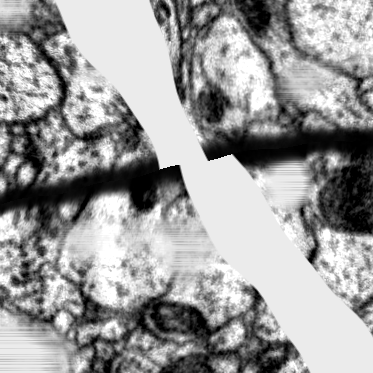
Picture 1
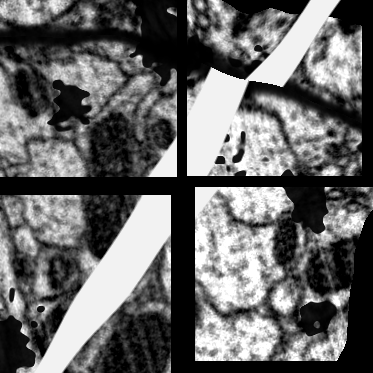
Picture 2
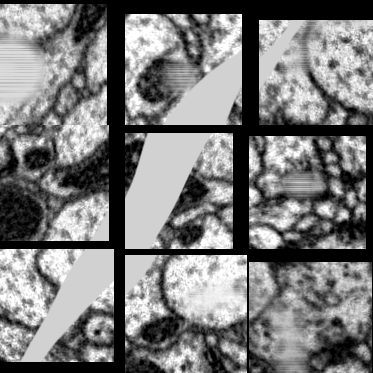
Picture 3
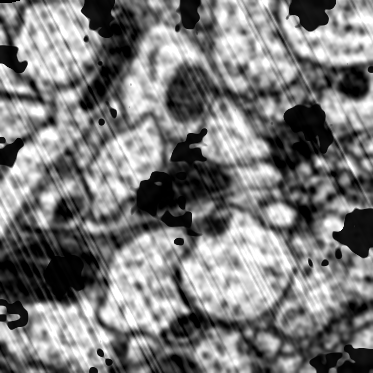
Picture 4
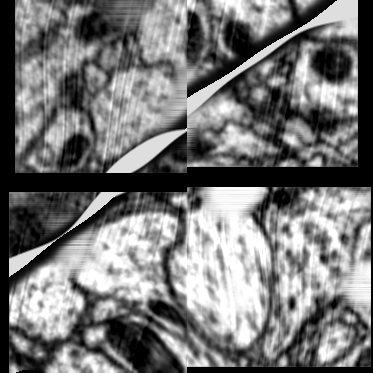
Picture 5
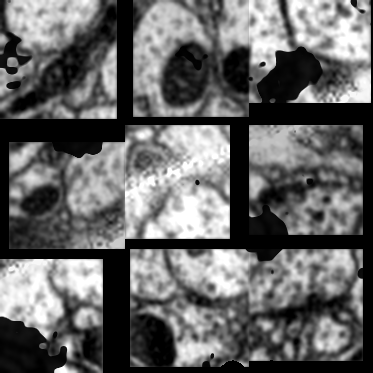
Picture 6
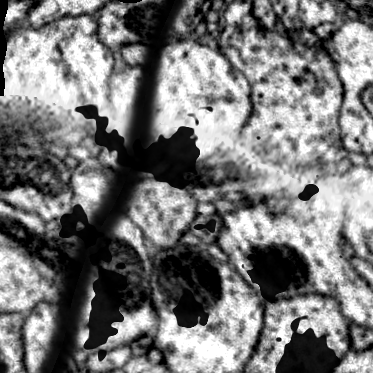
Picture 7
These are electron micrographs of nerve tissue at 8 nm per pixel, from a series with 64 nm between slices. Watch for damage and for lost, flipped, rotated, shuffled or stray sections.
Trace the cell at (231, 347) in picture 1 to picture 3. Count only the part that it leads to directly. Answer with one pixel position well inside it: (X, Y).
(101, 328)

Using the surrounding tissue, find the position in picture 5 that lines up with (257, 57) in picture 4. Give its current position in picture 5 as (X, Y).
(262, 25)

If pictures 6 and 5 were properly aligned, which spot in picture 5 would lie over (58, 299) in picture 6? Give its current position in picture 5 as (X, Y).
(78, 294)

